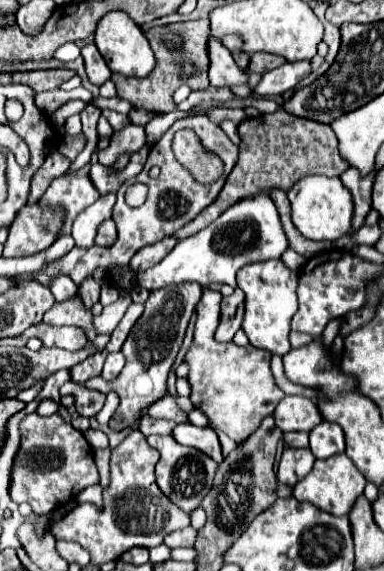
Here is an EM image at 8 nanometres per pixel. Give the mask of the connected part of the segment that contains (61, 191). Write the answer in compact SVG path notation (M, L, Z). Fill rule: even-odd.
M86 164L76 174L64 174L60 178L56 178L38 202L40 206L64 206L66 208L66 220L64 220L64 226L58 236L70 234L70 226L72 226L74 218L84 208L88 208L90 204L94 204L100 198L98 190L92 186L92 182L88 178L88 170L90 170L90 164Z

